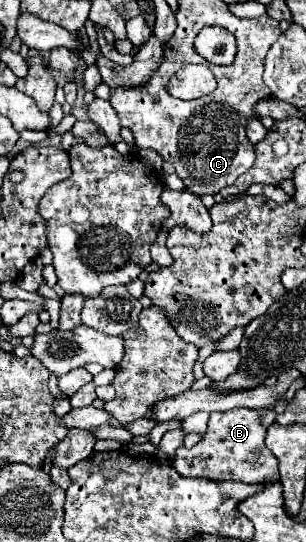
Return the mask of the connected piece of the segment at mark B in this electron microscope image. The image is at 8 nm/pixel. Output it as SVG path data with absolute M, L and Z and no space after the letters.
M273 406L265 408L235 408L229 412L213 412L207 422L207 434L193 448L181 446L173 456L173 468L179 474L191 478L209 480L235 480L235 482L273 482L279 480L277 458L265 446L263 414Z

